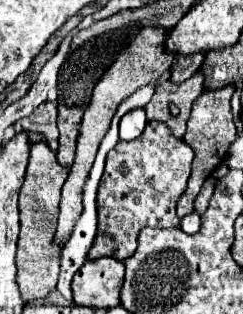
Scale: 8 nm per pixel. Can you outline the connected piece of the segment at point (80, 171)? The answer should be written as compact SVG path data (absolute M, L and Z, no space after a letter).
M160 26L142 28L142 32L136 34L128 42L126 50L122 50L122 54L118 54L118 58L110 64L110 70L106 70L106 74L102 74L102 78L98 80L98 86L94 86L90 106L86 108L84 118L80 122L80 140L76 144L76 158L74 158L74 164L70 166L70 174L68 174L68 178L64 182L64 188L62 188L58 234L56 234L56 244L58 246L66 244L66 240L70 238L70 232L74 228L74 222L82 214L82 186L84 186L84 182L88 178L88 172L90 172L90 166L96 158L98 144L110 128L110 120L116 114L118 104L126 96L134 94L138 88L146 86L146 84L156 84L156 80L172 68L174 54L170 54L170 50L166 50L166 36L168 36L168 32L162 30Z

